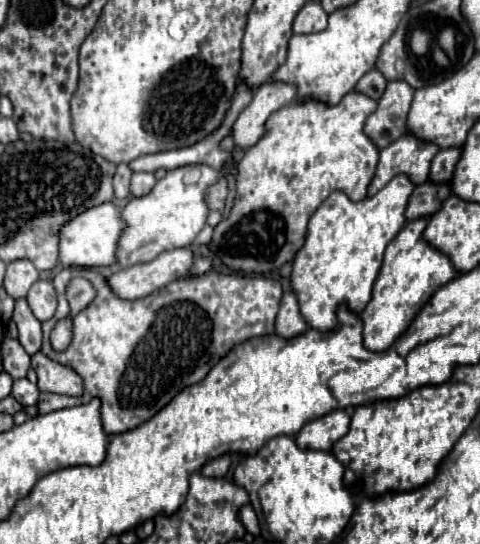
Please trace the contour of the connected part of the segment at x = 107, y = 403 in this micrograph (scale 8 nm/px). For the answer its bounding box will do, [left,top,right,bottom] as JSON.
[39,268,281,434]

